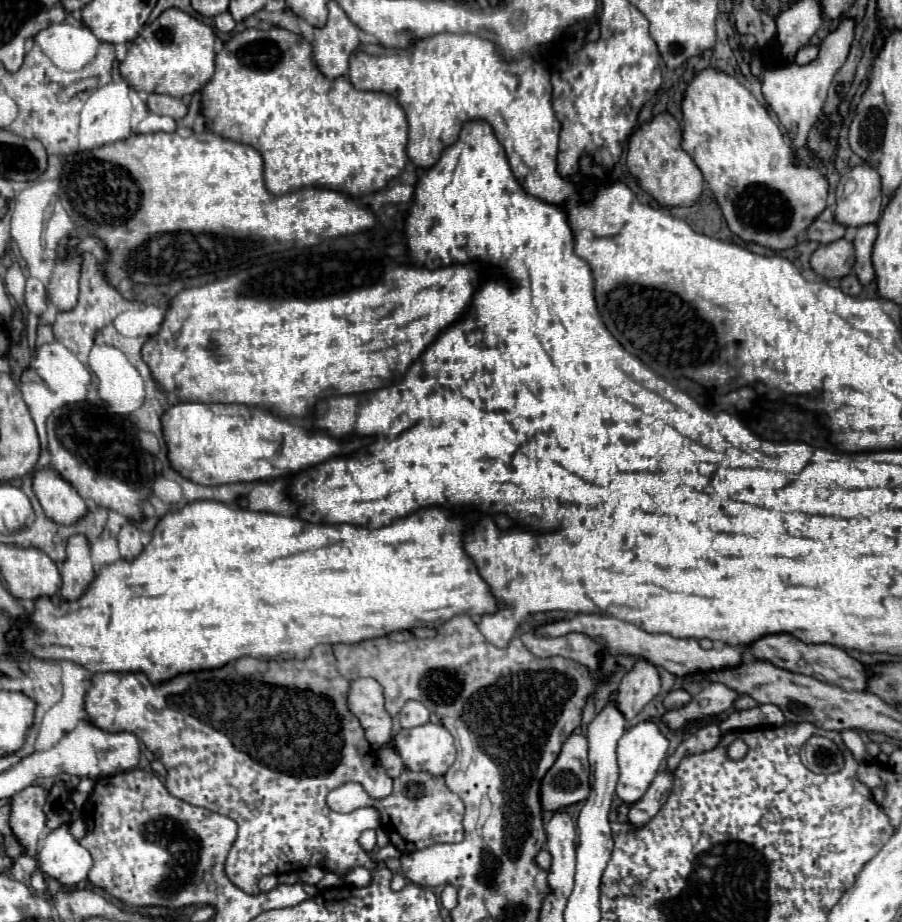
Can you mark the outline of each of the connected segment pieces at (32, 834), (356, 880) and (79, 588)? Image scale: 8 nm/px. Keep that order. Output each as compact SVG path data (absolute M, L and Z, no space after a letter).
M28 786L12 798L10 826L26 848L26 856L36 854L38 834L46 828L46 814L42 812L46 802L46 792L40 786Z
M354 868L354 870L350 870L344 878L346 878L346 884L362 888L362 886L366 886L366 884L372 882L372 872L366 870L366 868Z
M72 536L68 540L68 558L62 566L62 600L78 600L90 582L94 580L94 568L90 558L90 544L84 536Z

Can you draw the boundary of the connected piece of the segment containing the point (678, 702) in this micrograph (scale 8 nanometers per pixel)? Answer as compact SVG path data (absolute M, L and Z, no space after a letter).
M672 690L666 698L664 698L664 708L670 710L670 708L682 708L690 702L690 694L686 690Z

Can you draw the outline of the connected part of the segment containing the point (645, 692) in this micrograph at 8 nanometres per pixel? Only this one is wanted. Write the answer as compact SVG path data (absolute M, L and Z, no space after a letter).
M638 658L630 672L622 678L616 700L618 708L622 708L622 714L626 714L628 720L632 720L652 698L656 698L660 692L660 674L654 664L650 664L644 658Z

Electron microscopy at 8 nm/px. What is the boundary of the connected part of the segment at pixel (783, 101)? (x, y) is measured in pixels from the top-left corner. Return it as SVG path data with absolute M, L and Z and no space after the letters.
M844 18L840 22L840 26L822 40L820 54L810 64L806 64L806 66L788 64L788 66L776 66L776 68L764 70L764 82L762 82L764 98L768 100L772 110L776 112L780 124L786 128L790 144L792 144L794 150L800 150L800 148L806 146L808 132L820 116L820 110L824 106L828 88L832 86L832 80L834 80L836 72L846 62L852 40L854 40L854 20Z

